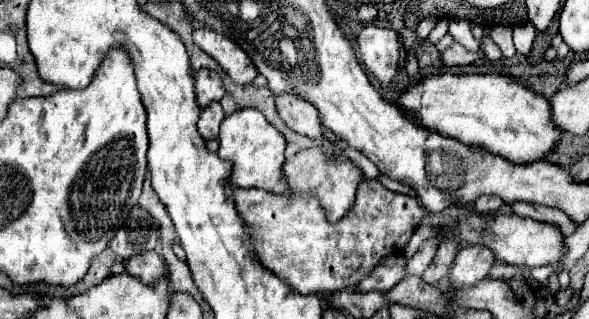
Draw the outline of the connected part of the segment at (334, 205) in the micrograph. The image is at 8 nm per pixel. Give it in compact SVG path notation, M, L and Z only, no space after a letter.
M322 145L298 151L292 159L288 159L284 163L284 175L288 177L290 189L314 191L320 197L320 201L328 213L328 221L332 221L332 223L340 221L344 217L344 213L354 205L356 189L364 179L362 169L352 159L348 159L344 155L328 155Z

